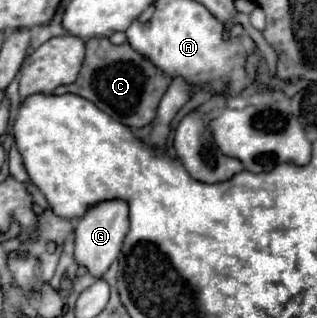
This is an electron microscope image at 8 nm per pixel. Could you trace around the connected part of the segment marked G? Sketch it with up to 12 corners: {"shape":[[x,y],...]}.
{"shape":[[128,204],[92,206],[76,224],[74,258],[102,278],[128,232]]}

